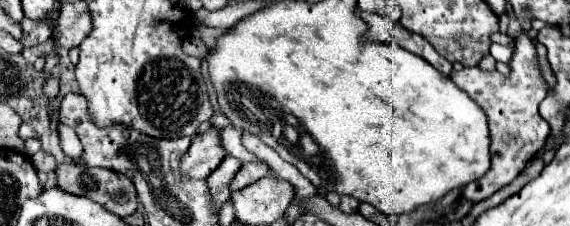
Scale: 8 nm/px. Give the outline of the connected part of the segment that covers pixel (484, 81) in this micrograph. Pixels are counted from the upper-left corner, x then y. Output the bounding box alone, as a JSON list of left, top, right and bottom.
[450,30,550,202]

